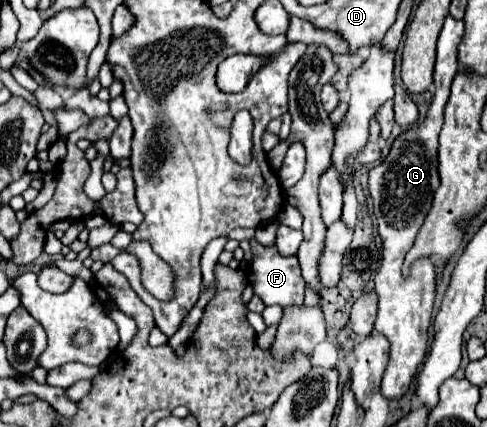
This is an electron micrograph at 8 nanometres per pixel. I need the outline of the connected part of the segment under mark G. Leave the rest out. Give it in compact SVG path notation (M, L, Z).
M453 16L445 18L443 30L437 40L437 62L433 70L433 84L435 94L431 106L427 110L427 118L415 126L409 126L403 134L399 134L389 150L389 154L369 170L369 194L373 200L373 212L377 218L377 232L383 242L383 262L379 272L375 274L375 292L379 294L379 312L375 320L375 330L387 336L389 348L389 362L383 372L381 390L387 398L401 398L421 360L427 354L427 338L429 338L429 322L435 298L435 268L429 258L419 258L413 266L409 276L403 276L401 264L407 250L413 246L415 236L431 208L433 194L439 188L439 172L437 172L437 136L443 126L443 106L449 98L451 82L459 70L457 62L457 46L463 38L465 24L463 20L455 20Z

